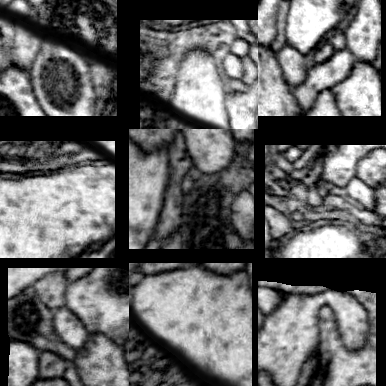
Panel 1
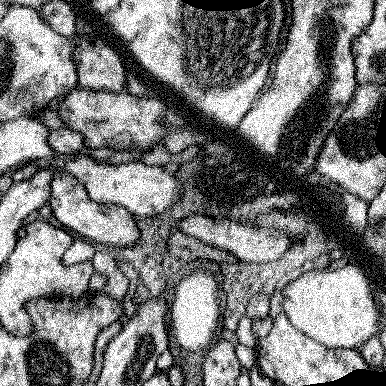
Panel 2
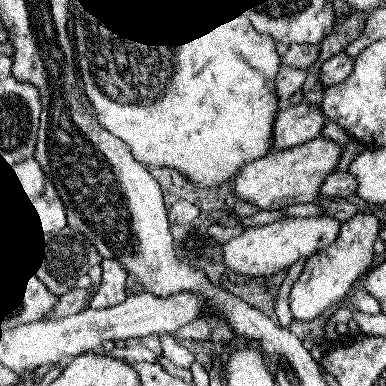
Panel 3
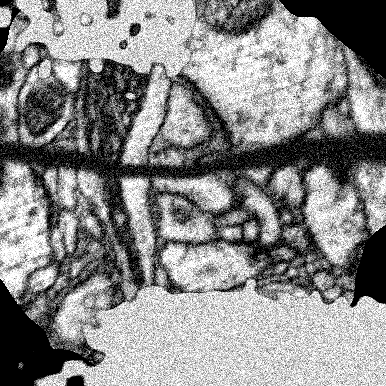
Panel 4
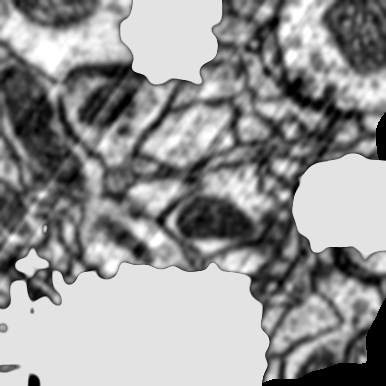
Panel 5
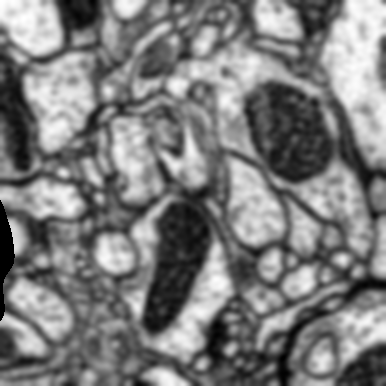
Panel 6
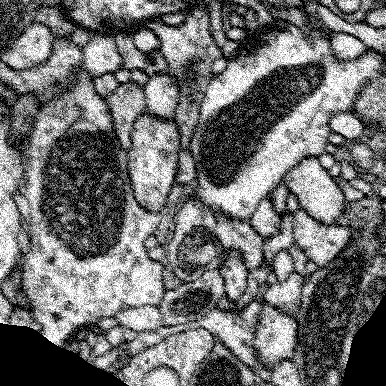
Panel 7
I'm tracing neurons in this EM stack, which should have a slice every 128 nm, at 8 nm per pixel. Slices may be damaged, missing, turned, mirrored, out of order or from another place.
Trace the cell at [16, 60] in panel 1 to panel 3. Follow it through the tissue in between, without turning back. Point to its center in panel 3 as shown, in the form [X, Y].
[181, 212]

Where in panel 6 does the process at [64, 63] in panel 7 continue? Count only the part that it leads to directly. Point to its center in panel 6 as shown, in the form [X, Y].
[380, 266]

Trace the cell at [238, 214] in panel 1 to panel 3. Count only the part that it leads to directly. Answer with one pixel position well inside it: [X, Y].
[24, 347]

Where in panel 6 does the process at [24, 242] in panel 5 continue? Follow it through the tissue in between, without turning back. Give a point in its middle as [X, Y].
[149, 71]

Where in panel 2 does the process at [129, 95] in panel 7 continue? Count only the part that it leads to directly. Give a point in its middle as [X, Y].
[100, 67]

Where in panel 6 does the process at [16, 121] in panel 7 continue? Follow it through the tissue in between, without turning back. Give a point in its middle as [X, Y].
[381, 194]

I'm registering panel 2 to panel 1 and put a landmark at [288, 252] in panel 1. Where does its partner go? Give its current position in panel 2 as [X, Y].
[200, 255]

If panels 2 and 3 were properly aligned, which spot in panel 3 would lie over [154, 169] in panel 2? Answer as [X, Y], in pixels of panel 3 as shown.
[274, 225]

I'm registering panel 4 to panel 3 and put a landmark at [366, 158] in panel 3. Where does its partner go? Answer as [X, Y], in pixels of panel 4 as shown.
[336, 191]

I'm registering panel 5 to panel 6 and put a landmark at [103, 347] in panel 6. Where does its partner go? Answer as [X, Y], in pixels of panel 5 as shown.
[309, 297]

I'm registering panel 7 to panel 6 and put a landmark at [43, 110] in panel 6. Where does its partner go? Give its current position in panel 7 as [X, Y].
[295, 325]

